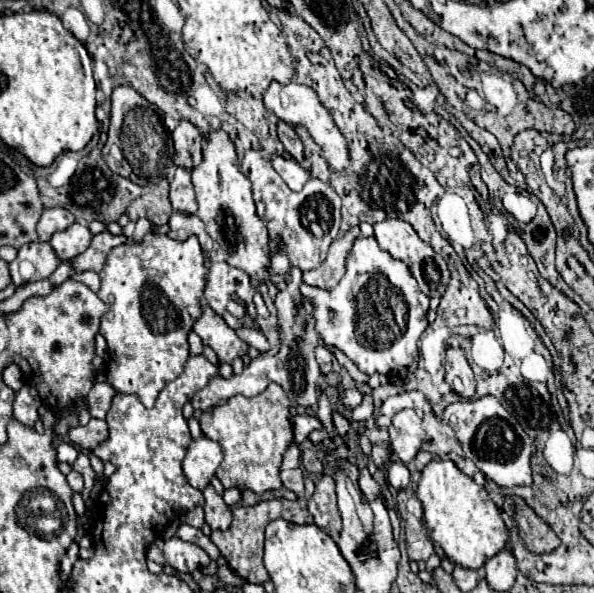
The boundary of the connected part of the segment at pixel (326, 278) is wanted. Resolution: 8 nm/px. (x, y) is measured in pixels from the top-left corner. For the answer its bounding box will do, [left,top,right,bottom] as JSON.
[304,227,360,289]

